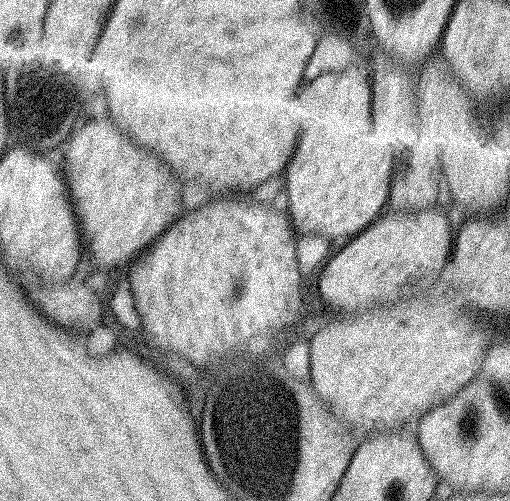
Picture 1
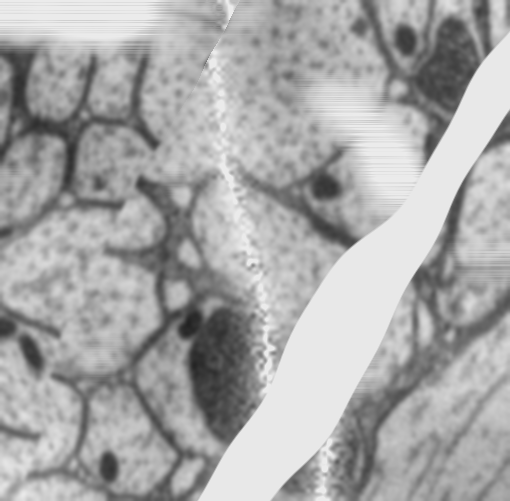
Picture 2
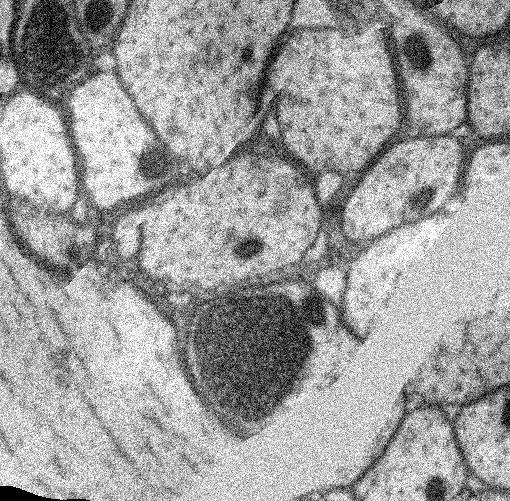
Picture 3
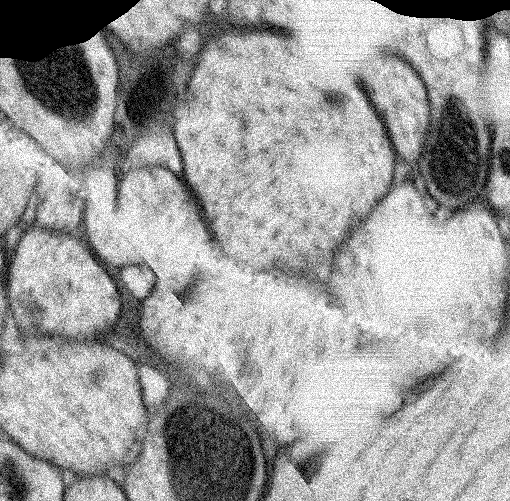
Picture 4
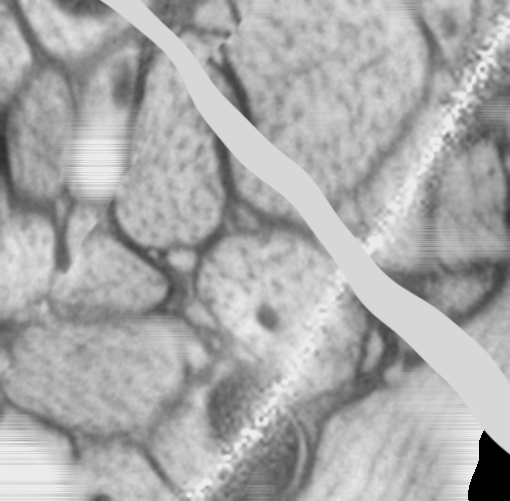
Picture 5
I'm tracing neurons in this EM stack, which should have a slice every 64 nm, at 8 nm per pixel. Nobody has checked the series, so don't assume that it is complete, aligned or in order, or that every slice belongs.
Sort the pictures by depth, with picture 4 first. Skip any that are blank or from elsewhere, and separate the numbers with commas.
4, 1, 5, 2, 3

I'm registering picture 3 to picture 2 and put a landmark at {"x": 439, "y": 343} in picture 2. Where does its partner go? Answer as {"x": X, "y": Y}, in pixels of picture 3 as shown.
{"x": 111, "y": 262}

